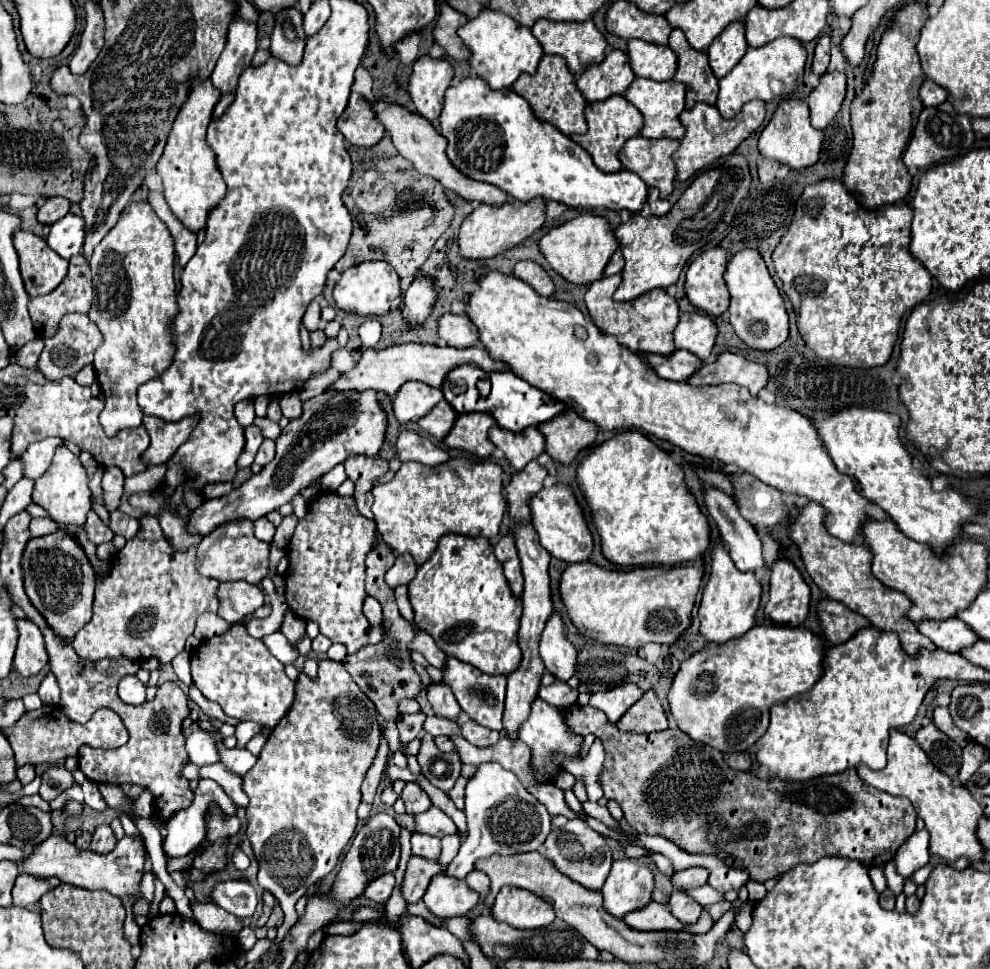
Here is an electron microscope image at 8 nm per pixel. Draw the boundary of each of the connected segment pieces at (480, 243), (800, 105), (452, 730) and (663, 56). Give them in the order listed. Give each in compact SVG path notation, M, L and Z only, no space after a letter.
M535 197L533 201L515 207L513 203L505 205L479 205L471 215L465 217L459 231L459 251L467 259L489 259L505 249L519 245L523 239L531 237L545 223L545 201Z
M787 99L775 109L771 121L761 131L759 151L763 157L775 159L783 165L789 165L791 169L805 169L819 161L821 143L823 143L823 131L817 131L811 127L807 105L799 99Z
M429 717L423 725L423 729L427 733L431 733L433 737L437 735L459 735L461 733L461 725L457 721L449 721L449 719L439 719L439 717Z
M631 39L627 45L629 63L637 77L667 81L673 79L677 69L677 57L667 45L655 45L641 39Z

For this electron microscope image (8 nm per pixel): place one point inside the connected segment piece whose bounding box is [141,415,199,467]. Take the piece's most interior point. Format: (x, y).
(165, 437)

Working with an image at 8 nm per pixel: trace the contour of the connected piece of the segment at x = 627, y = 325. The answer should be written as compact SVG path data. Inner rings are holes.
M613 275L613 277L601 277L589 285L585 293L585 305L593 323L597 323L601 331L617 337L617 341L621 345L627 345L631 351L645 351L645 353L659 353L659 355L673 353L675 351L673 329L679 321L677 301L669 297L665 289L653 289L641 295L639 299L635 299L633 303L631 301L617 303L613 301L613 293L619 287L619 281L621 277Z

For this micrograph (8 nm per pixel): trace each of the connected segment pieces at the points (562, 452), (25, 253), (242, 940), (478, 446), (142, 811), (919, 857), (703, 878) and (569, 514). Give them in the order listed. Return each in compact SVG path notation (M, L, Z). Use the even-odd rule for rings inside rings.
M573 409L545 425L539 425L537 429L545 435L545 453L563 465L569 465L579 451L589 447L597 437L597 427L579 417Z
M19 229L13 235L13 243L19 253L25 289L31 297L45 295L63 281L69 263L59 257L43 237Z
M244 927L239 933L237 941L242 950L248 951L254 946L257 939L250 927Z
M463 413L457 417L453 429L443 439L447 447L467 451L479 459L487 459L495 445L489 441L489 429L495 425L487 413Z
M145 789L137 799L135 799L135 813L141 817L149 817L155 809L155 797L151 795L149 789Z
M925 829L915 831L905 843L899 847L895 859L895 871L901 877L909 877L913 871L921 869L929 863L929 833Z
M689 867L689 869L683 869L683 871L677 871L671 875L671 883L675 889L681 889L681 891L691 891L695 887L701 887L707 883L707 869L703 867Z
M557 483L553 487L543 487L531 501L531 519L533 527L539 533L541 545L557 559L565 563L587 561L593 551L593 535L587 527L583 509L579 507L571 487Z

